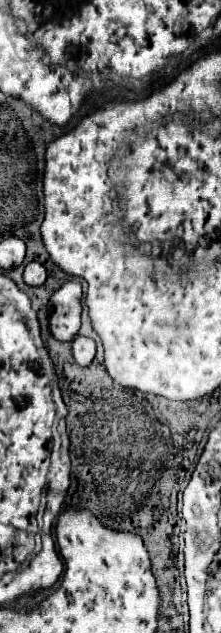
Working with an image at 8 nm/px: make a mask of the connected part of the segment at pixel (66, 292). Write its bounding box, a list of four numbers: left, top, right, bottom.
[50,280,82,342]

